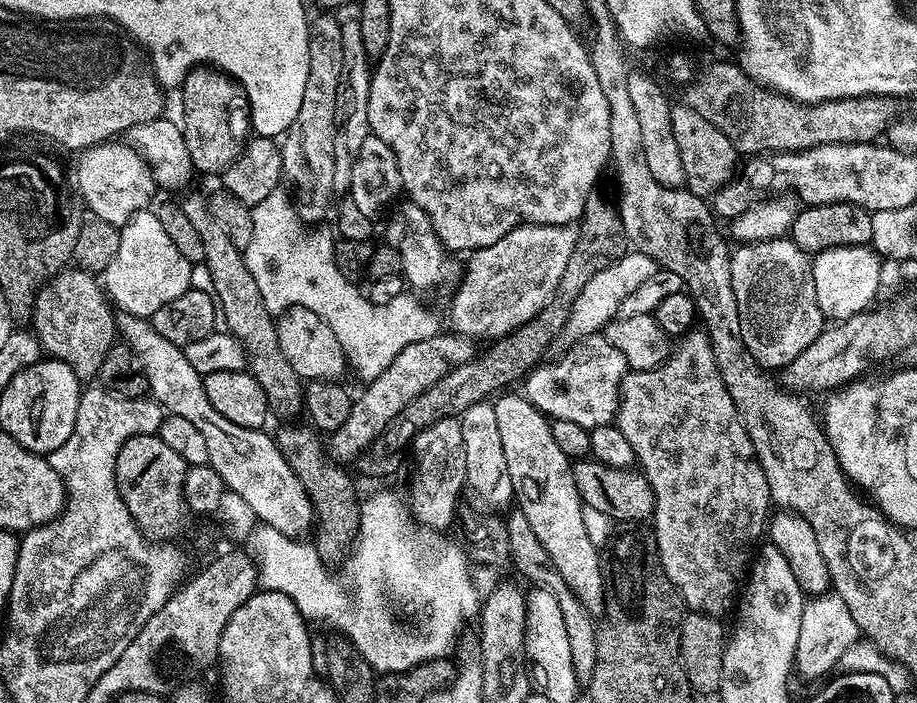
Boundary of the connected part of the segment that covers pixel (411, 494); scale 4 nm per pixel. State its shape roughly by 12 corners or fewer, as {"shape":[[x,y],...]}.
{"shape":[[457,417],[410,445],[407,503],[418,524],[448,530],[465,491],[466,443]]}

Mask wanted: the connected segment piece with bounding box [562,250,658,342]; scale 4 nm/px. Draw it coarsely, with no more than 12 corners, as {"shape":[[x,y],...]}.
{"shape":[[625,252],[582,286],[562,333],[603,333],[658,261]]}

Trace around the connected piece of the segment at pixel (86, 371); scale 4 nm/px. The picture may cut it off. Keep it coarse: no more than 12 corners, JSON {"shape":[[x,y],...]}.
{"shape":[[69,266],[36,291],[45,357],[82,382],[117,343],[101,281]]}

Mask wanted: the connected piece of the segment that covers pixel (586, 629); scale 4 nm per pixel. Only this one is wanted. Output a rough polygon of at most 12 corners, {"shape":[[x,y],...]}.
{"shape":[[526,516],[505,517],[510,562],[557,599],[575,676],[597,661],[596,624]]}

